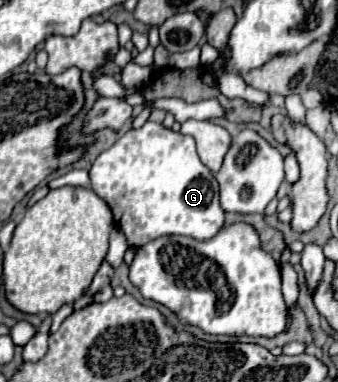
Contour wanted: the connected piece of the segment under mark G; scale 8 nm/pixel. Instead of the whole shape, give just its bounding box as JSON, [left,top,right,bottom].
[90,121,224,249]

